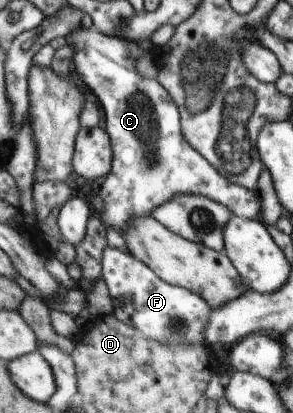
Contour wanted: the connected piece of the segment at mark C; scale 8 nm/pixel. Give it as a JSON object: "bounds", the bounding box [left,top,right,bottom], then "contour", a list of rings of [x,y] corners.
{"bounds":[66,25,260,234],"contour":[[[79,25],[77,29],[73,29],[71,33],[67,33],[66,36],[67,45],[71,46],[74,51],[73,62],[75,64],[77,74],[79,78],[91,89],[93,94],[99,99],[99,103],[101,103],[101,107],[103,107],[103,113],[105,113],[105,130],[107,135],[110,137],[111,149],[112,149],[112,166],[105,177],[105,181],[103,181],[103,185],[101,185],[101,189],[99,189],[99,197],[101,197],[104,206],[101,211],[96,211],[95,214],[98,218],[103,222],[105,229],[107,227],[113,227],[117,233],[122,234],[123,229],[127,229],[127,225],[129,225],[129,221],[133,219],[133,217],[152,217],[151,213],[153,211],[157,211],[157,207],[161,207],[163,203],[167,203],[167,201],[171,201],[173,197],[177,197],[177,195],[200,195],[207,196],[211,201],[216,201],[221,205],[224,205],[231,211],[235,216],[244,217],[247,219],[254,219],[260,213],[260,198],[257,195],[257,192],[249,191],[249,189],[245,189],[245,187],[241,187],[240,185],[235,185],[235,183],[231,183],[227,181],[227,178],[224,175],[221,175],[217,169],[209,163],[196,149],[193,149],[181,133],[180,129],[180,113],[176,103],[173,101],[173,98],[159,85],[159,82],[156,79],[149,79],[149,77],[143,77],[143,75],[139,75],[137,73],[137,69],[135,69],[135,63],[137,63],[138,55],[142,54],[143,51],[138,44],[130,44],[128,40],[123,40],[122,38],[114,38],[113,36],[105,35],[101,33],[99,30],[96,30],[93,26],[89,28],[83,27],[83,25]]]}

